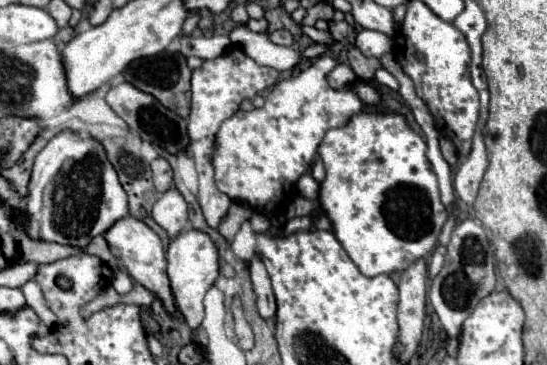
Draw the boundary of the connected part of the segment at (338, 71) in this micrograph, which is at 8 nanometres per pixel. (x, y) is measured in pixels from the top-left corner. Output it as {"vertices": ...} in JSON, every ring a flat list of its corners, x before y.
{"vertices":[[337,64,329,74,329,84,335,90,343,90,353,82,353,70,347,64]]}

